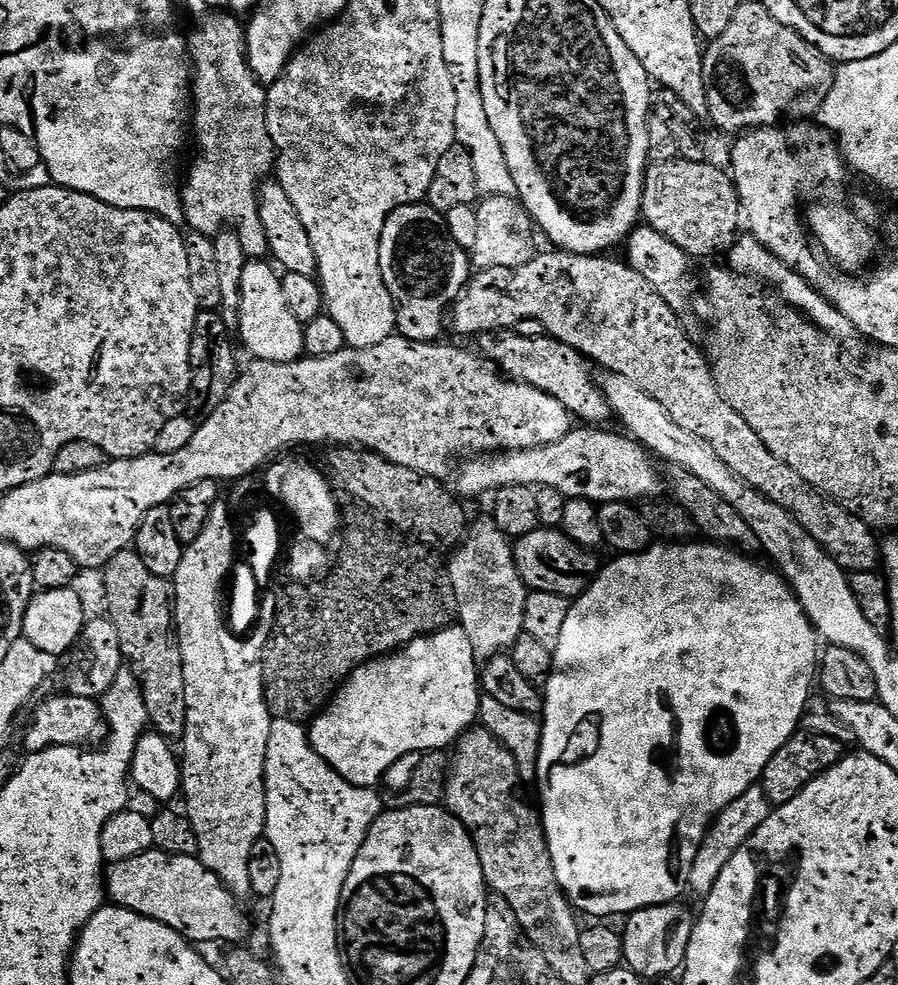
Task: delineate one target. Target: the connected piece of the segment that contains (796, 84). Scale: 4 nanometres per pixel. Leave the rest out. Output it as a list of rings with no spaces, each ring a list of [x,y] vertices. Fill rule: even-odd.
[[[742,2],[726,26],[726,34],[711,41],[704,52],[704,75],[708,81],[708,116],[724,132],[740,134],[753,128],[770,128],[789,118],[812,118],[824,105],[834,77],[834,64],[797,32],[784,26],[765,10],[763,3]]]

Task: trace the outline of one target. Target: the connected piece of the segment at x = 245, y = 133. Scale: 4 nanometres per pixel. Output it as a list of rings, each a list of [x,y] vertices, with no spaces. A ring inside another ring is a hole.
[[[212,10],[200,20],[200,25],[190,32],[190,63],[194,69],[194,132],[196,148],[200,157],[188,172],[188,181],[182,184],[182,203],[187,227],[204,236],[215,237],[231,229],[239,236],[245,253],[252,258],[269,255],[268,238],[264,232],[257,204],[256,187],[274,172],[274,149],[264,122],[266,92],[263,87],[252,88],[249,69],[242,57],[244,51],[244,28],[235,15]]]

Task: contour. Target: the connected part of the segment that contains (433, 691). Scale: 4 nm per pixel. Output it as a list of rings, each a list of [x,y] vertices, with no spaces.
[[[459,626],[444,628],[440,632],[432,632],[429,636],[420,636],[414,642],[400,646],[400,649],[389,651],[387,656],[379,657],[361,665],[360,668],[353,670],[352,675],[340,685],[335,695],[331,697],[330,703],[314,720],[311,721],[307,729],[308,742],[312,745],[313,752],[338,773],[343,780],[350,782],[359,788],[375,789],[376,783],[395,766],[399,760],[404,760],[407,756],[425,754],[428,752],[439,752],[447,749],[447,744],[455,745],[460,737],[473,725],[477,723],[480,714],[480,697],[482,695],[482,676],[476,673],[478,661],[474,646],[470,646],[470,638],[466,638],[466,630]]]

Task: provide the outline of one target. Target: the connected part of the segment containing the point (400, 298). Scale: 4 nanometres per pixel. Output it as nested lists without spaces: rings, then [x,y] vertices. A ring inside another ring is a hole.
[[[427,202],[418,204],[407,204],[401,208],[395,208],[388,215],[386,226],[382,228],[380,235],[380,273],[382,282],[390,294],[390,298],[396,303],[396,327],[399,335],[406,340],[414,342],[426,342],[427,344],[439,341],[440,331],[446,328],[446,324],[440,321],[440,311],[444,304],[436,296],[412,296],[412,272],[424,272],[428,280],[437,280],[440,284],[457,284],[463,286],[470,279],[470,256],[465,249],[460,248],[454,242],[454,238],[447,231],[441,230],[445,227],[446,220],[441,213],[430,207]]]

